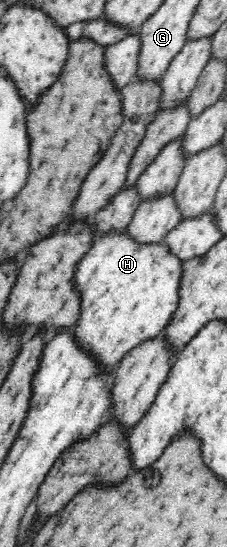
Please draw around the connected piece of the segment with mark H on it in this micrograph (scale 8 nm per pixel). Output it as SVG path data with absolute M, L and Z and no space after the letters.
M122 233L97 237L77 262L73 285L79 293L79 318L73 326L75 345L99 367L99 375L115 372L120 360L140 344L163 334L179 302L182 264L163 243L137 243Z

